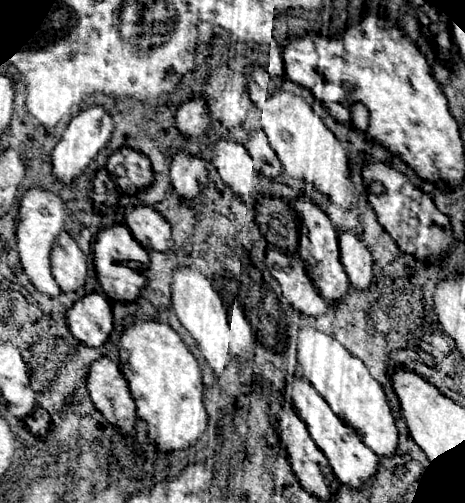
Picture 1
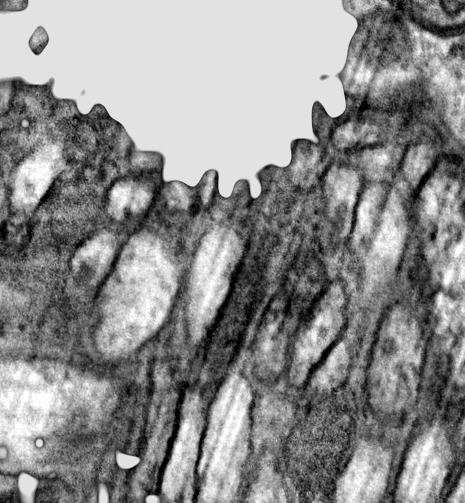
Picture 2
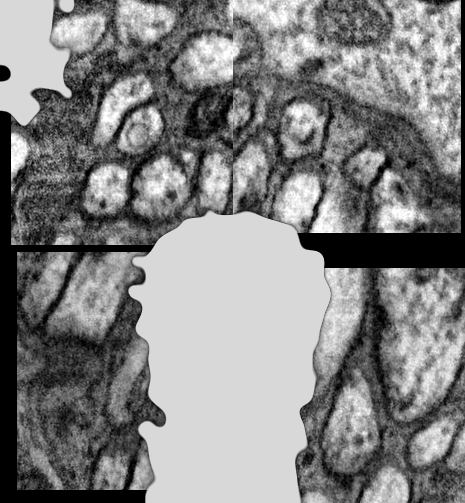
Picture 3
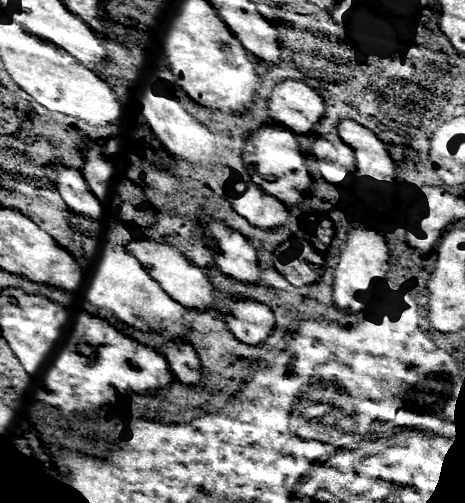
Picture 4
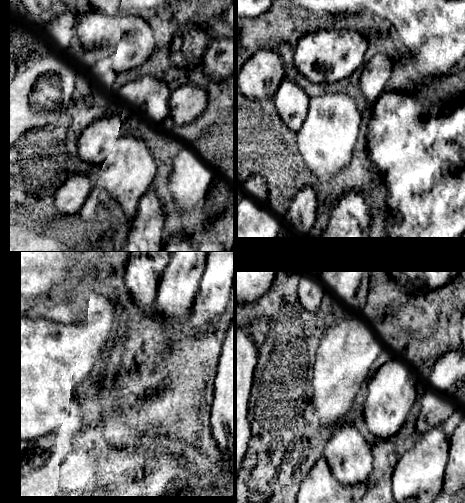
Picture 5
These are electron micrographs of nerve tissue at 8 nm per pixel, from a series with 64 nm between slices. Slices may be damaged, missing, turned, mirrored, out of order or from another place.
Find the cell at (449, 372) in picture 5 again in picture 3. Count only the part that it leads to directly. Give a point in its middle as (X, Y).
(431, 445)

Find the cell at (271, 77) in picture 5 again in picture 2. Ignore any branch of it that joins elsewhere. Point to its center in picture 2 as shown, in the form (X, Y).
(307, 166)

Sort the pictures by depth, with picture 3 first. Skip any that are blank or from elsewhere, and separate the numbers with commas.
3, 4, 1, 2, 5

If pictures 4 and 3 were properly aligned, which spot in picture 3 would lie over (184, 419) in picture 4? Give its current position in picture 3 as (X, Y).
(426, 128)

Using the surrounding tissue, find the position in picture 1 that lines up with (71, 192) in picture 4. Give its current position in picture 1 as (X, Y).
(364, 279)

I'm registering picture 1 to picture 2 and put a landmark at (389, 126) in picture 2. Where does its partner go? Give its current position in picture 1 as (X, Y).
(211, 72)

